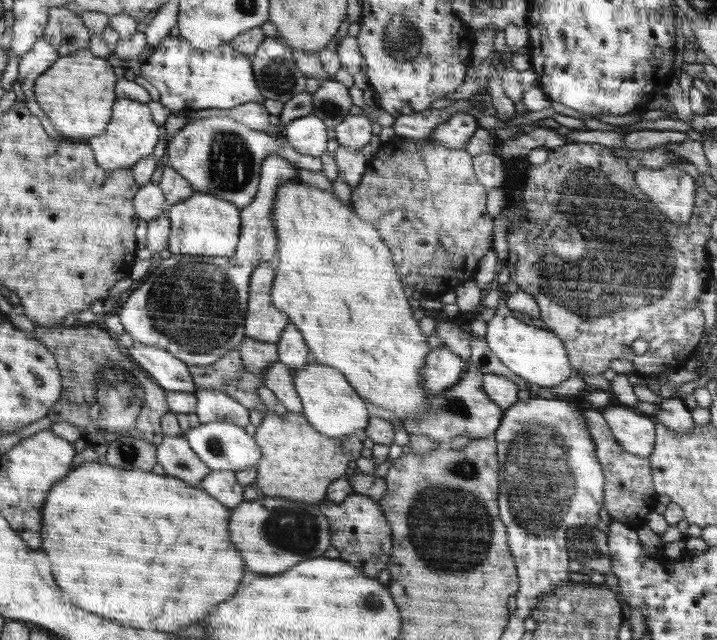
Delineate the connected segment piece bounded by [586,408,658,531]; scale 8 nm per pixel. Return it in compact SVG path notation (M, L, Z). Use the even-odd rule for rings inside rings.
M586 410L586 427L594 439L596 458L601 464L604 473L604 505L603 508L612 519L621 521L631 529L637 531L646 524L646 519L654 506L658 504L656 488L652 488L653 469L650 459L626 452L606 423L601 410Z

